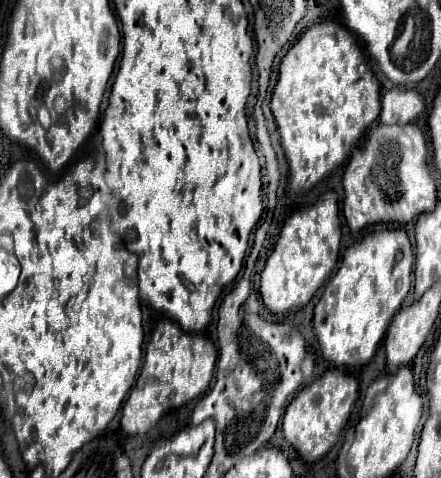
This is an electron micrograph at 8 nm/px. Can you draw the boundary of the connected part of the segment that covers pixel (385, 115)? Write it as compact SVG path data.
M392 88L382 94L380 122L382 124L408 124L424 112L424 100L416 90Z

